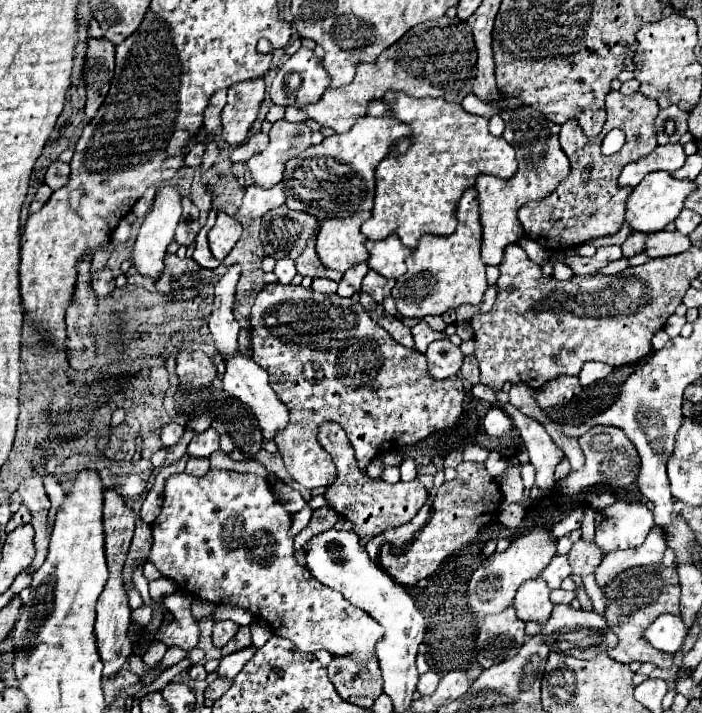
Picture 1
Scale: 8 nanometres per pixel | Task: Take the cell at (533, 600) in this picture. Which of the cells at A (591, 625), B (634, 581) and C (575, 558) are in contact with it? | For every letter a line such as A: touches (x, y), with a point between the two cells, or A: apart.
A: touches (549, 615)
B: apart
C: apart

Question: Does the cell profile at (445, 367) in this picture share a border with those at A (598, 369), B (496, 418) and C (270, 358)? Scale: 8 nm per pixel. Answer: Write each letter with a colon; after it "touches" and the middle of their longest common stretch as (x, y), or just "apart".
A: apart
B: apart
C: touches (431, 374)

